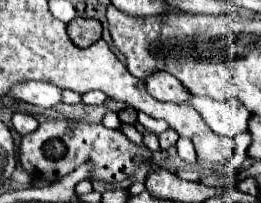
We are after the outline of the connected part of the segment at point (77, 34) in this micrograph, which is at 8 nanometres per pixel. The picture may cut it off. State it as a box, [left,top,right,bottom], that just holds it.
[68,18,102,48]

